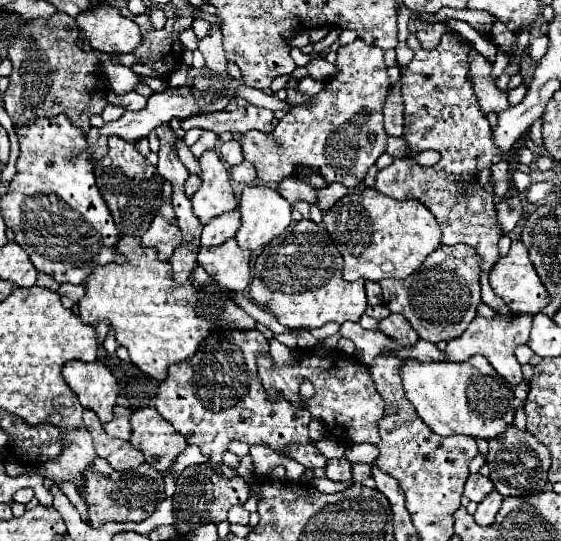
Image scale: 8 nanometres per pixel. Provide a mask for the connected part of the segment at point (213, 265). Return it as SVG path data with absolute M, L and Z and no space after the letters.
M231 240L219 246L219 250L201 250L197 262L223 290L243 292L251 282L249 254L249 250L239 248L237 242Z

